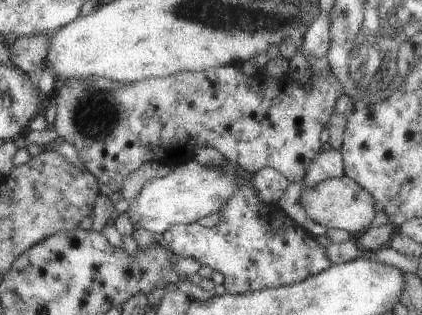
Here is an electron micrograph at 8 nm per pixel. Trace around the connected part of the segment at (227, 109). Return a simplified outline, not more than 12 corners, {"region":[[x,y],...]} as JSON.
{"region":[[240,65],[56,83],[54,130],[115,198],[212,147],[301,183],[342,92]]}

